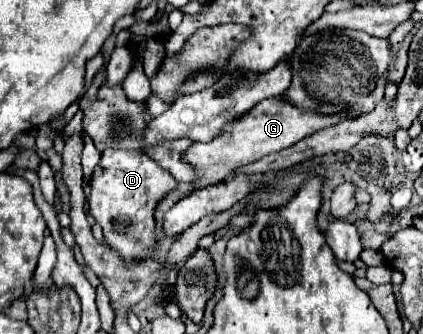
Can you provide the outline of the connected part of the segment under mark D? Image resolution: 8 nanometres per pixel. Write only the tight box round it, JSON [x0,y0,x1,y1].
[90,150,178,260]

